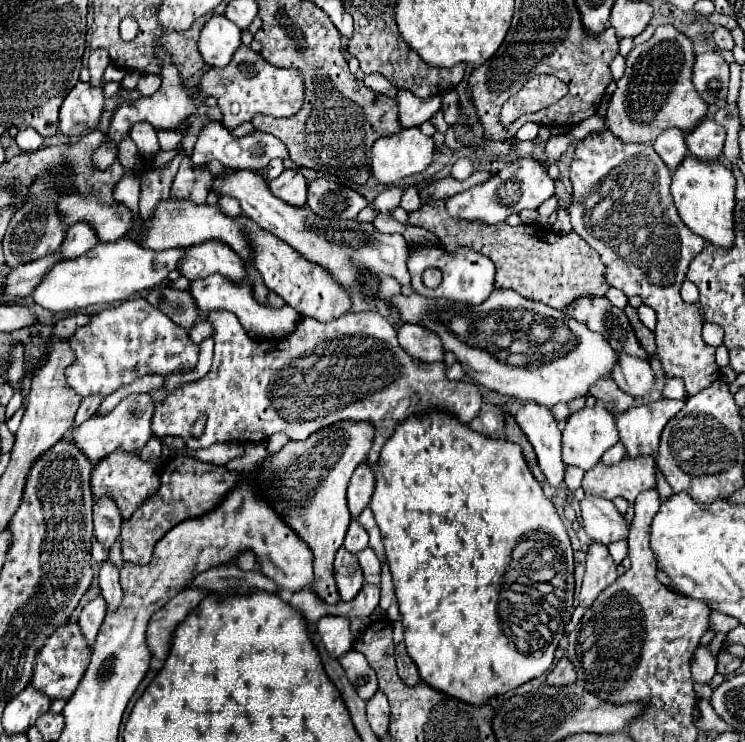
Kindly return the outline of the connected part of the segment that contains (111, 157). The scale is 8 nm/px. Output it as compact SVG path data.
M102 144L98 148L98 154L94 154L94 160L92 160L93 167L99 170L105 170L111 166L116 160L116 148L110 148L110 144Z

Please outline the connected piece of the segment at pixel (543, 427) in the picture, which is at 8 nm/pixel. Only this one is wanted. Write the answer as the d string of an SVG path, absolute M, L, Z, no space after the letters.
M528 402L514 414L518 426L528 436L538 456L538 466L552 486L564 482L566 464L562 460L562 432L556 428L556 420L548 408Z

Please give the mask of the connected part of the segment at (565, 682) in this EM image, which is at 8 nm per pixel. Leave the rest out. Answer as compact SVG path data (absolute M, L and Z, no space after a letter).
M560 658L556 662L556 666L550 670L550 674L546 676L546 684L548 686L570 686L576 682L576 672L574 666L570 664L568 658Z

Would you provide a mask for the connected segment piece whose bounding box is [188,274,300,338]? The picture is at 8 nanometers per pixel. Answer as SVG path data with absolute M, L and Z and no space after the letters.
M212 274L212 276L202 278L202 280L192 280L188 292L194 298L198 310L202 310L202 312L212 312L212 310L234 312L238 316L240 324L244 326L244 330L248 332L248 336L252 336L252 338L282 338L282 336L288 336L290 332L294 332L294 328L300 320L300 314L290 306L274 310L274 308L266 308L266 306L258 304L252 296L250 282L234 284L234 282L226 280L224 276Z

